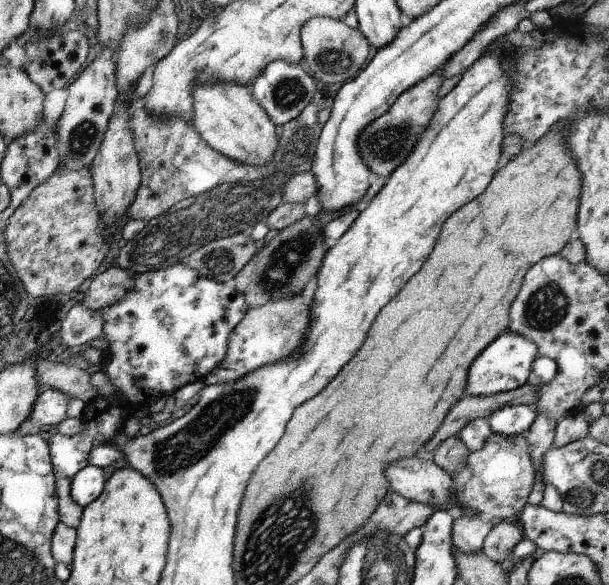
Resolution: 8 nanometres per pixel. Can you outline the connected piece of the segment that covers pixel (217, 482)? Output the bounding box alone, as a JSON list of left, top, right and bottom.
[108,41,518,538]

